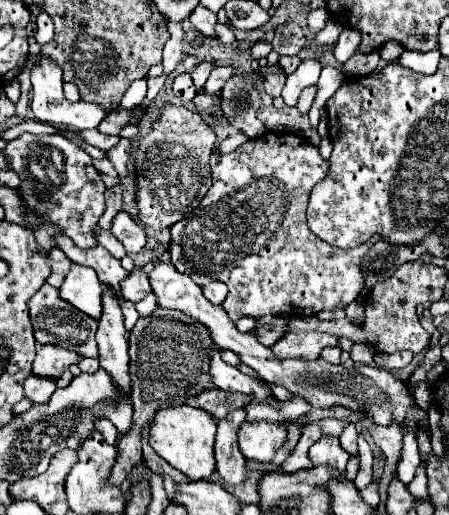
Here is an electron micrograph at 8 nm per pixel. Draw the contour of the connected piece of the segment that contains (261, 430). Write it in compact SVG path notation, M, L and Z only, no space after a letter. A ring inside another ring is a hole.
M242 422L238 428L238 444L246 458L272 462L276 450L286 440L286 428L272 422Z

